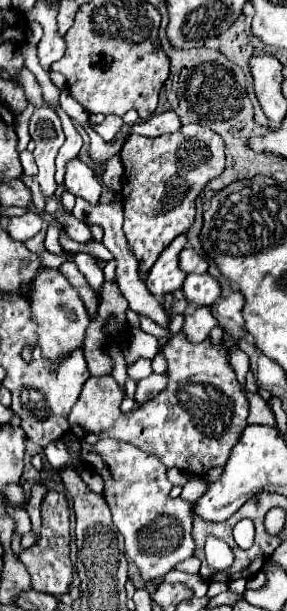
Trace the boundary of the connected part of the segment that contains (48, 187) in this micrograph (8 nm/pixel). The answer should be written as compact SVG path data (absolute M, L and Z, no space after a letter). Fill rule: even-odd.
M37 108L29 122L29 134L35 140L33 156L39 166L37 180L45 200L49 200L57 192L55 156L65 140L59 116L51 108Z

